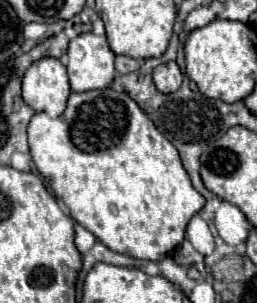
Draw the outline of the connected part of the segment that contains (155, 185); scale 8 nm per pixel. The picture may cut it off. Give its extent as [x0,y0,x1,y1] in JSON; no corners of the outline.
[28,87,204,261]

